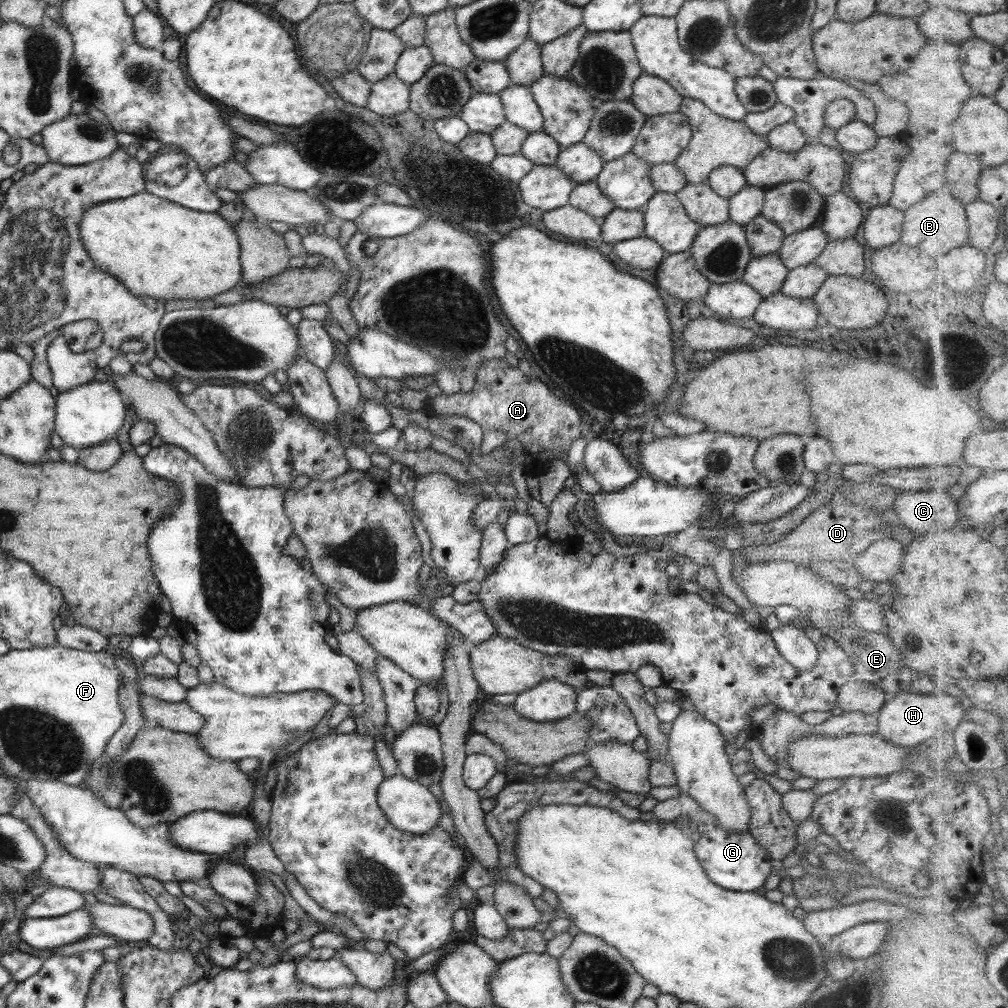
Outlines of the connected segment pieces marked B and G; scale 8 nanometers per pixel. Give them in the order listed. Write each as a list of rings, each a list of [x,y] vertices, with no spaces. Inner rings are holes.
[[[950,189],[929,192],[923,200],[903,211],[901,242],[915,246],[929,257],[945,256],[950,250],[969,244],[970,224],[966,204],[957,199]]]
[[[717,826],[707,827],[694,843],[693,853],[707,879],[724,890],[754,892],[771,874],[771,859],[748,832],[726,832]]]

